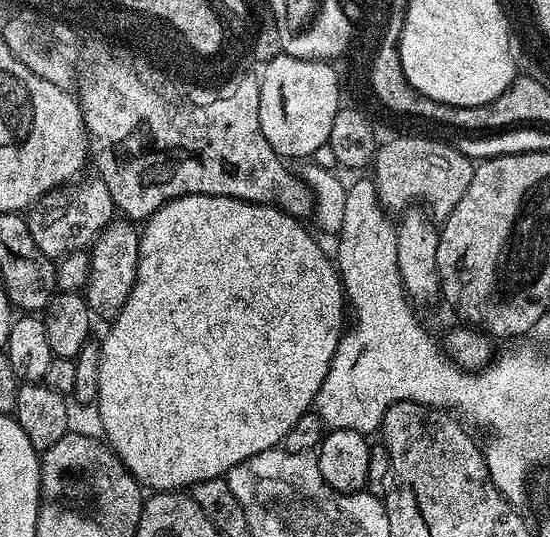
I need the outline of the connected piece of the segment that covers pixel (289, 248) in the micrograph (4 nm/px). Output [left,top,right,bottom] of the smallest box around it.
[96,195,344,493]

